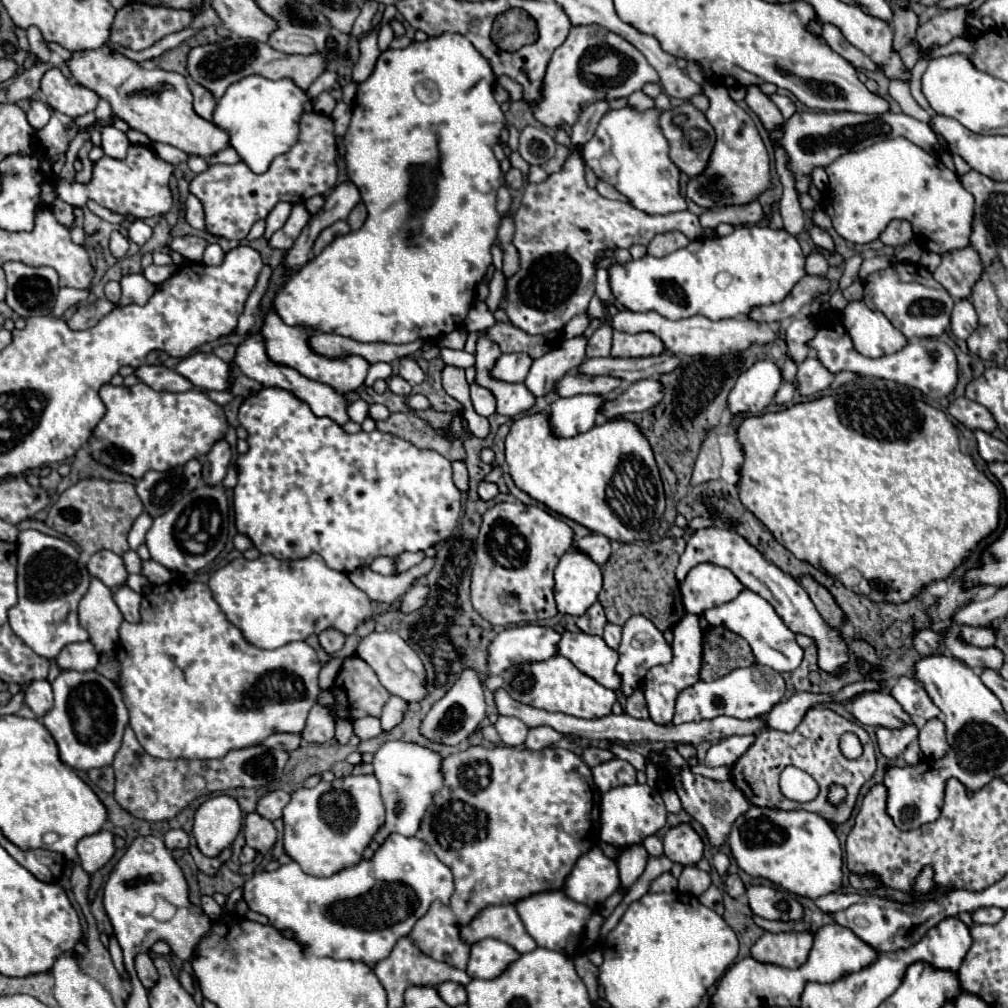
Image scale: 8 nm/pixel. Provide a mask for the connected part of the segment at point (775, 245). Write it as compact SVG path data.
M745 225L727 237L703 237L657 259L645 255L623 265L609 265L609 287L617 303L629 311L657 311L669 319L703 315L713 321L747 315L757 305L783 301L805 275L805 255L787 231Z

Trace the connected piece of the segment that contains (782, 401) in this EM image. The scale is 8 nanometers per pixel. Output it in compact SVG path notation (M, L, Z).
M793 381L793 383L783 383L783 385L779 387L779 391L775 393L775 403L777 403L777 405L787 405L787 403L791 403L795 391L797 391L795 381Z

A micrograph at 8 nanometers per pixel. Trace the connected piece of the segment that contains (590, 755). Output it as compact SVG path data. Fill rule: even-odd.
M589 747L589 749L585 749L585 753L583 753L583 761L585 761L589 767L597 767L597 765L601 765L601 763L605 763L605 761L611 761L611 759L615 759L615 755L613 755L609 749Z

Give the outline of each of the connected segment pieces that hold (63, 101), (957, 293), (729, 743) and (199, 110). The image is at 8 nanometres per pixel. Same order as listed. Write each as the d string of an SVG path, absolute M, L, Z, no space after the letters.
M49 69L43 75L41 91L47 97L47 103L51 109L63 115L69 115L73 119L95 111L99 101L99 95L95 91L63 77L59 69Z
M965 247L945 253L933 277L947 289L947 293L955 301L959 301L959 299L969 299L971 289L979 281L981 273L983 265L979 253L973 247Z
M743 735L743 737L727 737L721 739L719 743L711 745L705 757L705 765L707 767L731 767L735 765L735 761L741 757L741 753L745 753L745 749L751 747L751 743L755 741L755 735Z
M191 85L191 93L193 93L193 109L199 117L203 117L205 121L211 121L213 109L215 109L215 99L207 89L201 89L201 85Z

